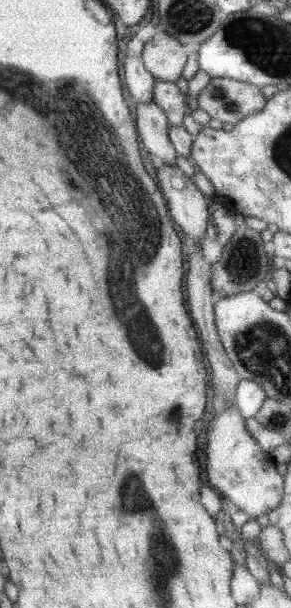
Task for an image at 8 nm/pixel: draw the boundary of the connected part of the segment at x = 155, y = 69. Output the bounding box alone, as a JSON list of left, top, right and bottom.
[141,29,187,83]

